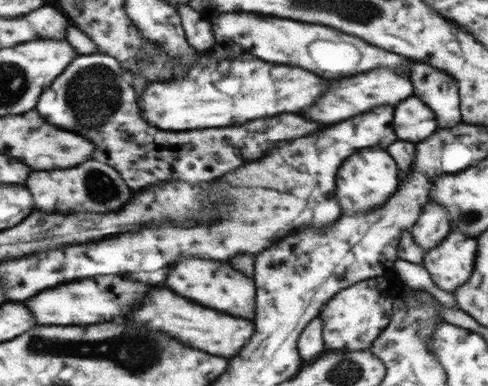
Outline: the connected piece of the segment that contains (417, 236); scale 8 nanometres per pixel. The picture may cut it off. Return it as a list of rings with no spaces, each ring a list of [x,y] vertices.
[[[431,200],[422,206],[421,214],[410,228],[410,235],[419,248],[427,251],[443,241],[450,231],[446,212]]]

